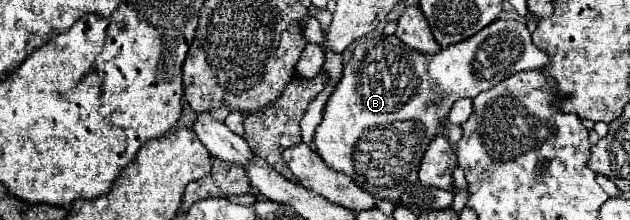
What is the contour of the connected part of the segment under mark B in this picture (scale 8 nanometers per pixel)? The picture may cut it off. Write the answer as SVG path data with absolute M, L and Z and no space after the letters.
M495 20L479 34L467 38L467 42L447 46L433 56L413 52L397 36L371 36L355 46L351 60L345 64L343 76L325 106L323 122L315 130L313 144L331 170L347 174L373 198L397 202L405 186L417 182L417 170L427 144L439 134L439 122L447 118L455 100L475 98L479 92L497 86L501 80L517 72L537 70L547 62L547 54L537 50L527 26L519 20Z

